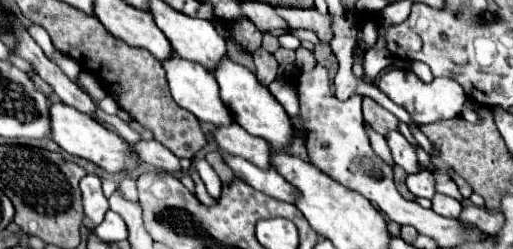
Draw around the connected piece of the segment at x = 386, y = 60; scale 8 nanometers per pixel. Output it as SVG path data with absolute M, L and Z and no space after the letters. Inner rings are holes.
M378 39L378 43L366 51L366 57L364 57L365 74L361 80L365 83L372 83L380 71L390 65L390 61L392 61L392 57L386 51L384 39Z

